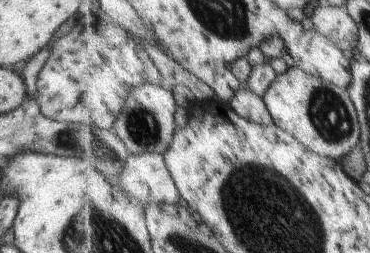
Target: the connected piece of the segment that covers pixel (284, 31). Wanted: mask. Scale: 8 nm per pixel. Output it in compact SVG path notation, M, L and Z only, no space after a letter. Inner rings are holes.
M289 16L283 21L279 21L276 33L288 44L288 61L291 65L303 68L318 77L336 83L338 86L350 88L350 84L354 80L353 60L348 60L344 51L333 40L320 34L316 28L306 30L306 26L301 21Z

